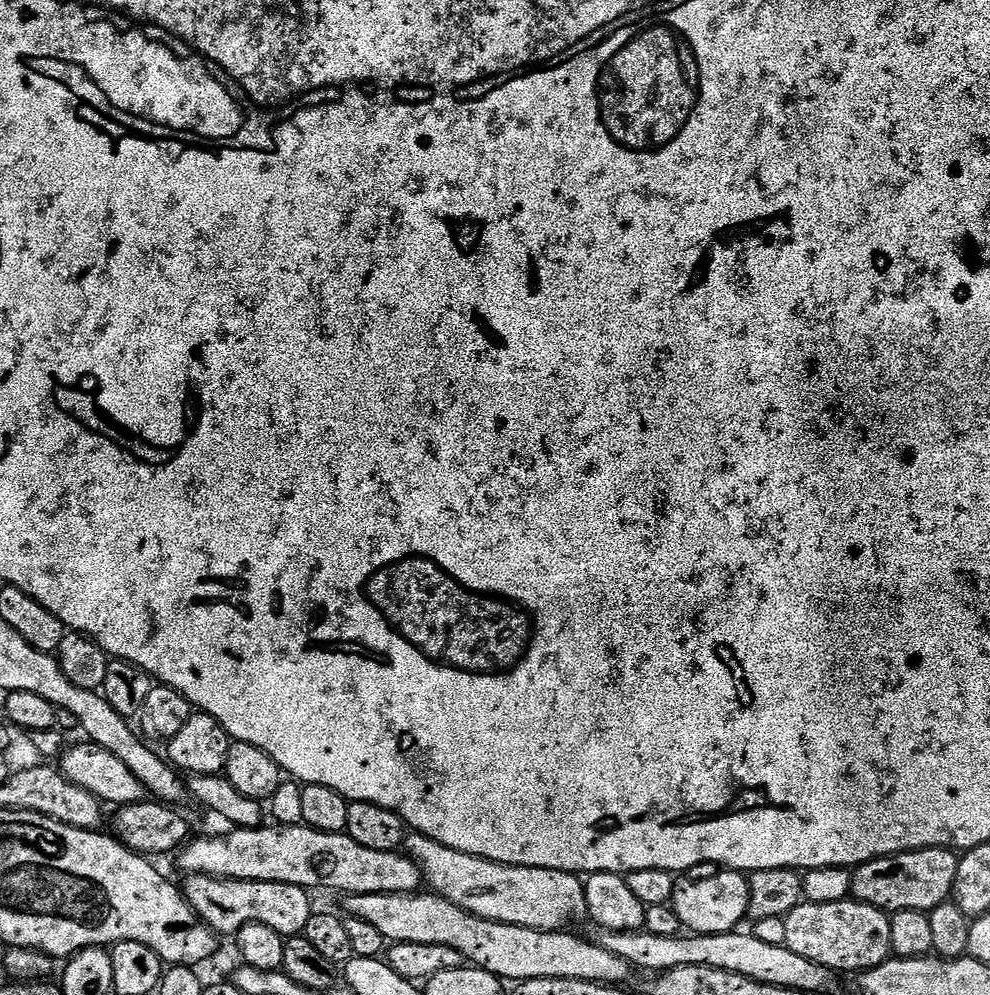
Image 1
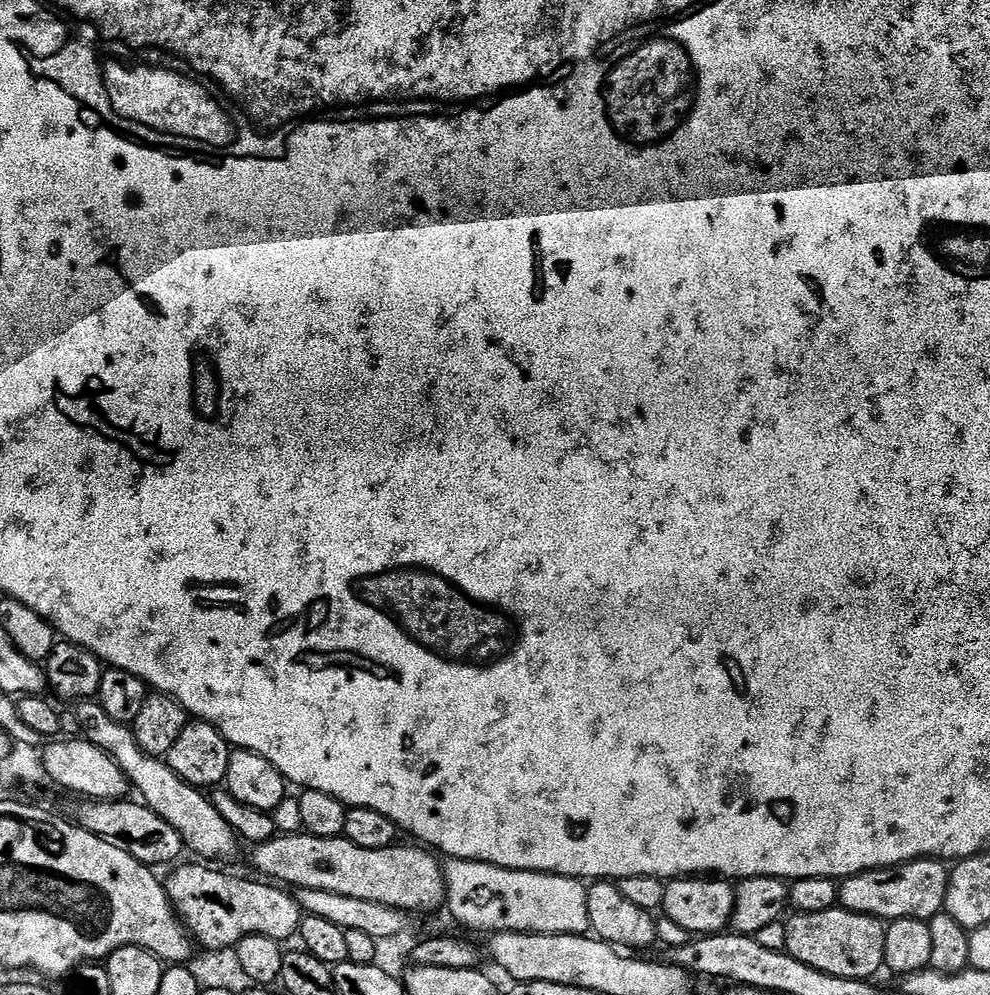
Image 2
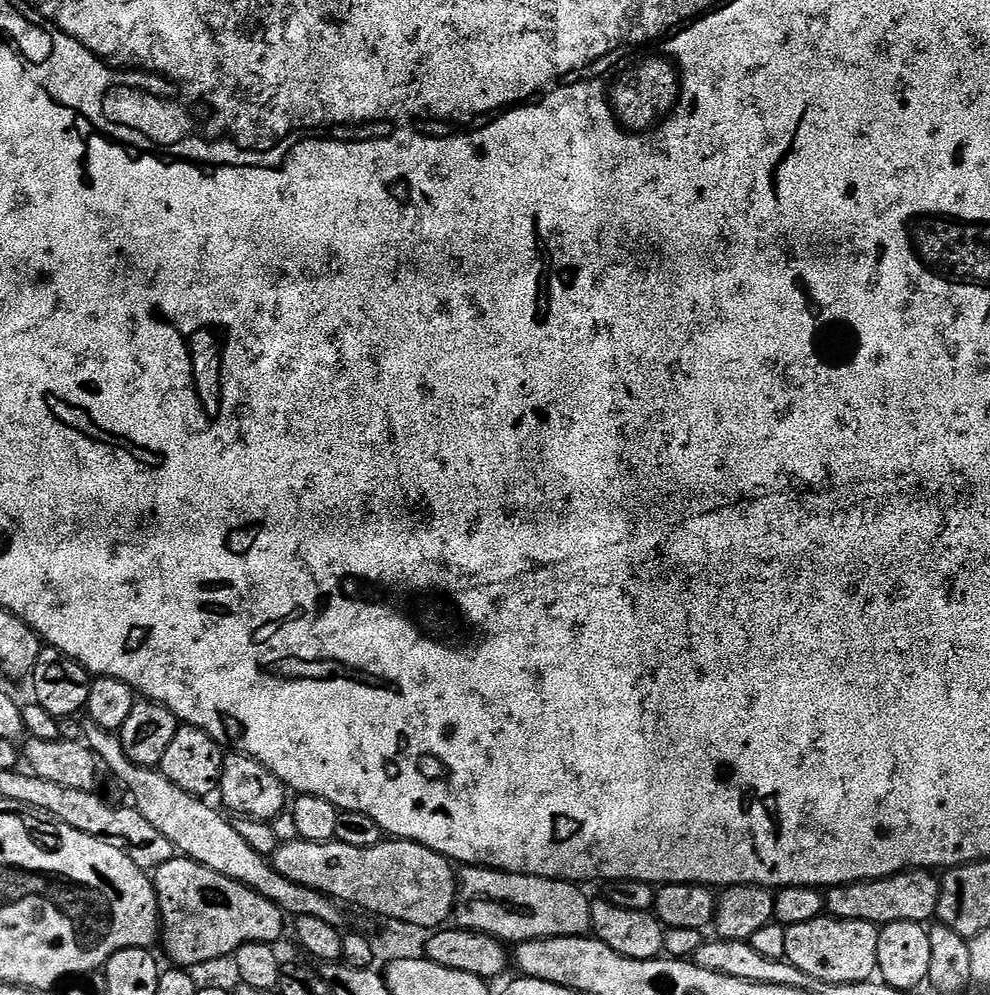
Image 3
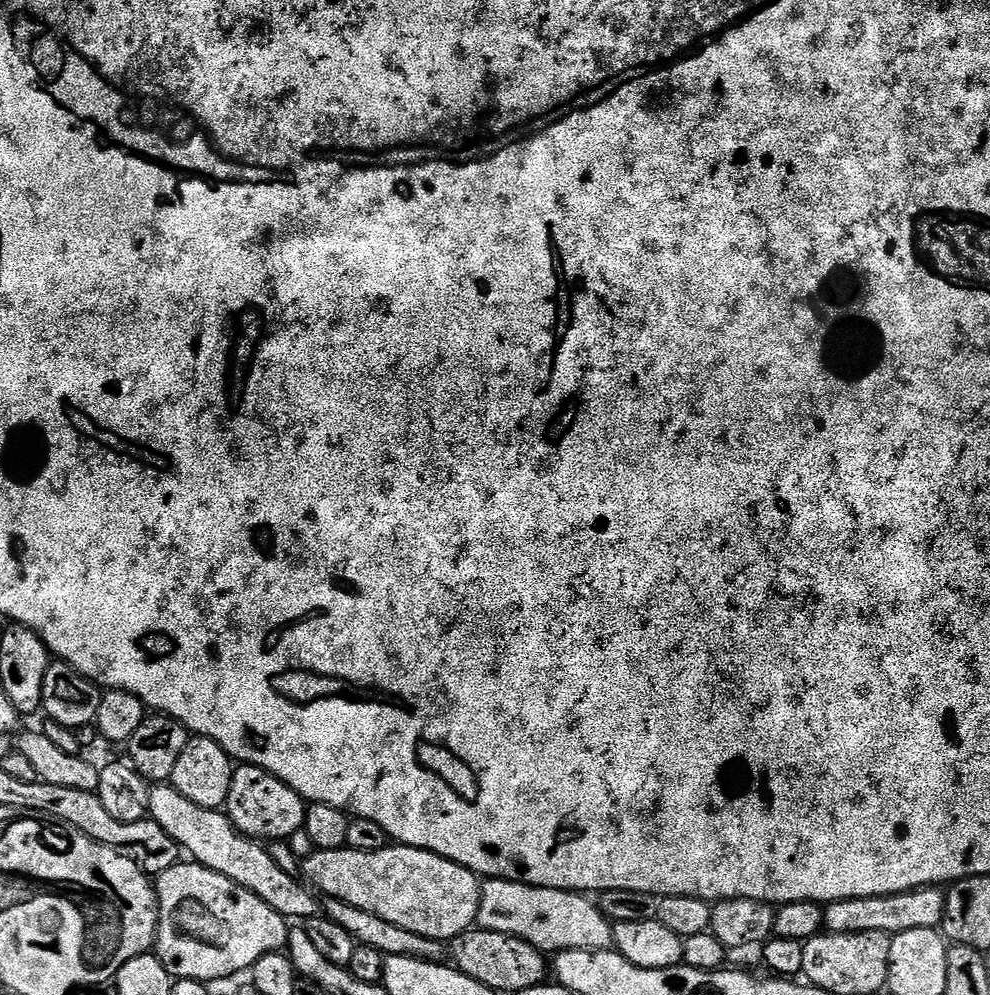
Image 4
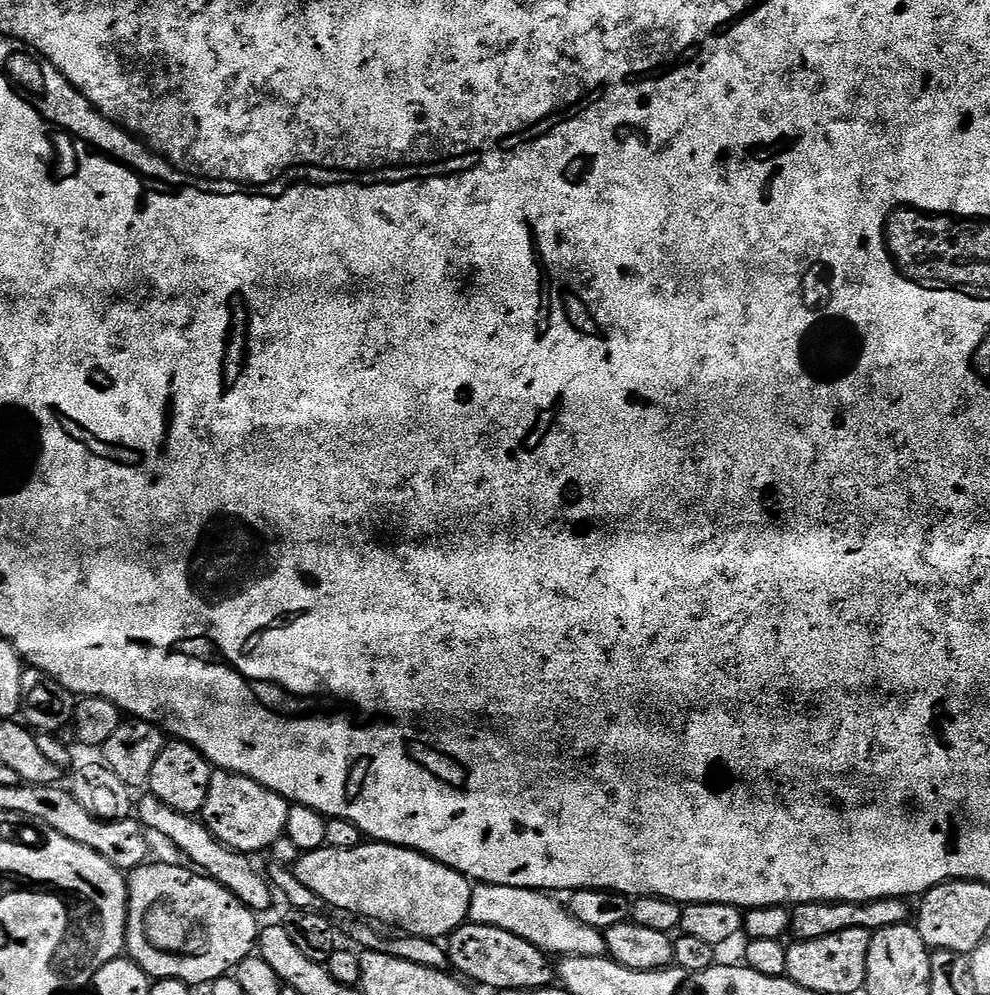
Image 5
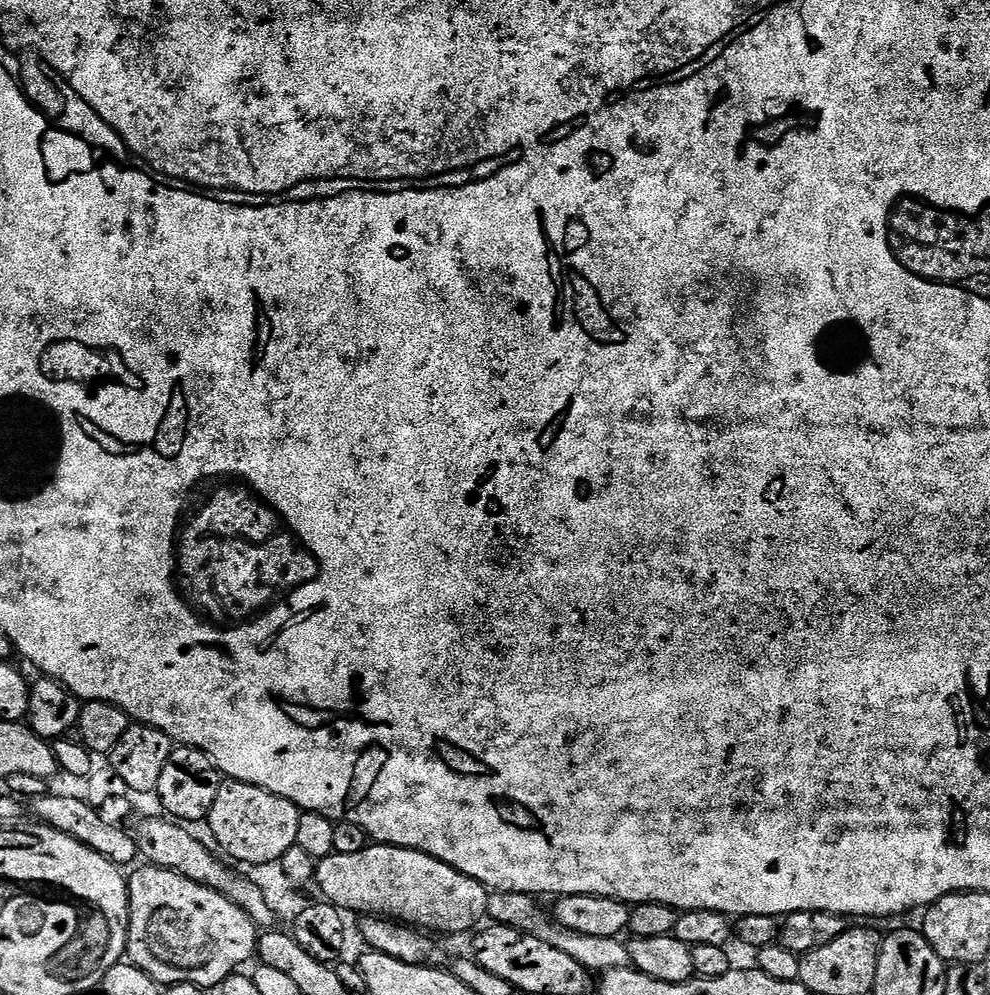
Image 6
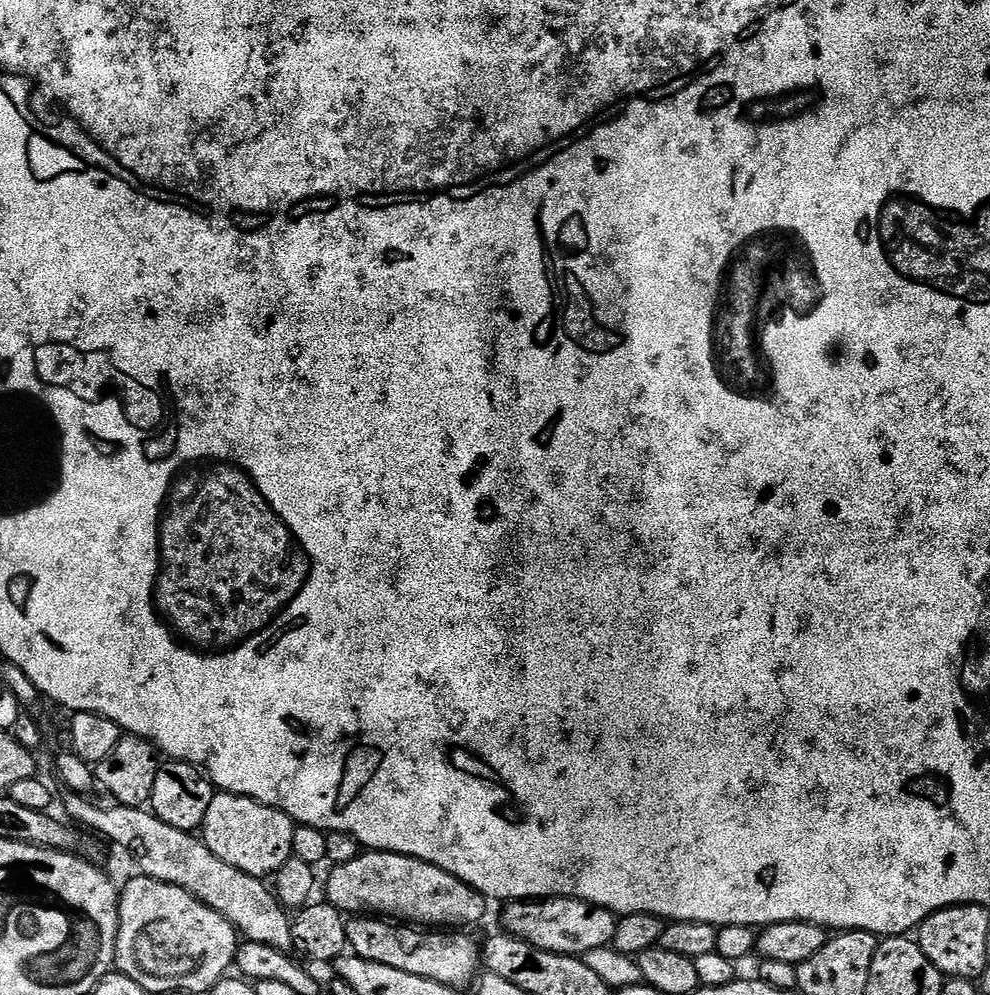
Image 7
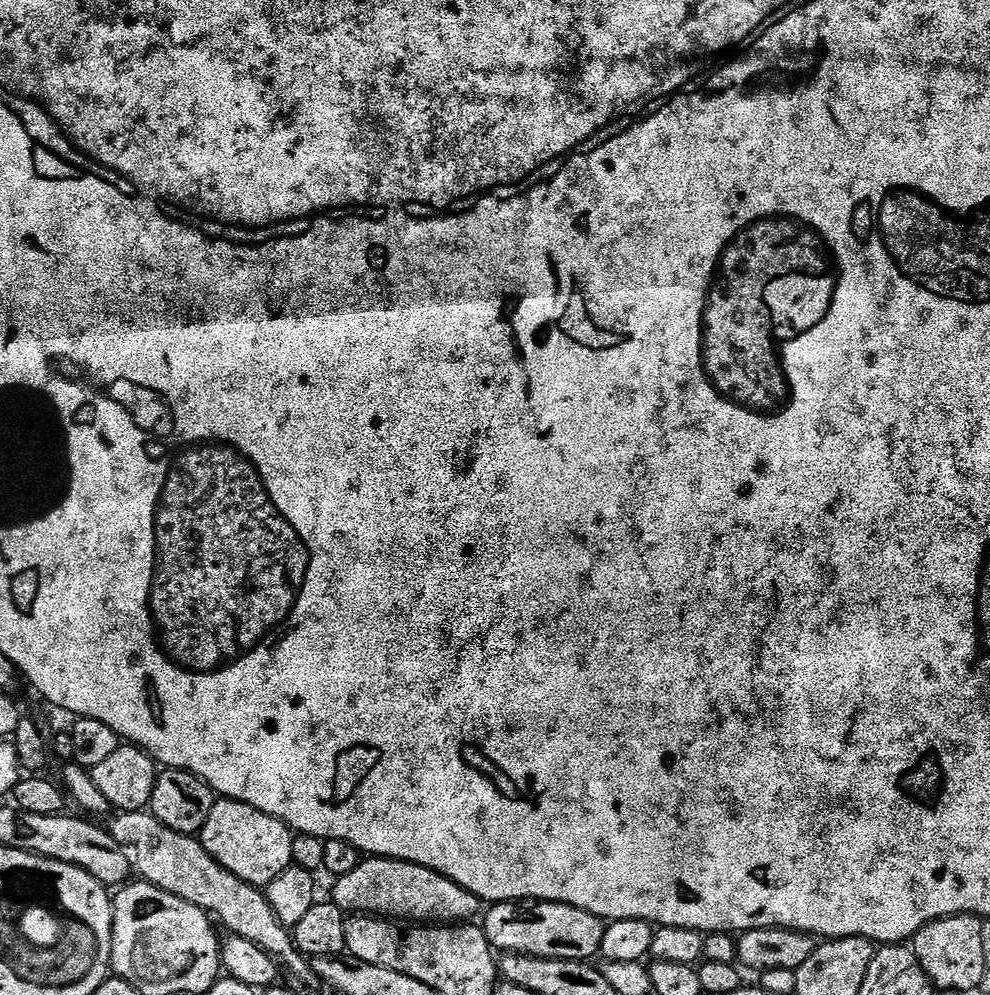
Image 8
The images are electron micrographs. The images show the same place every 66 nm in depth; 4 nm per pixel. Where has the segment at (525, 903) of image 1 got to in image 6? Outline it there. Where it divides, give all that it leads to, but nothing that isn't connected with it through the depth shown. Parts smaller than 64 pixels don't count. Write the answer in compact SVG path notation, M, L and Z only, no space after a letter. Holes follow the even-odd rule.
M492 892L488 897L486 916L489 921L528 932L531 936L536 936L550 946L562 950L562 954L570 954L570 958L574 958L574 962L578 962L589 973L603 974L614 972L618 968L629 967L628 947L621 939L590 938L589 936L578 936L574 932L568 932L550 920L549 922L544 920L544 916L540 913L540 908L536 904L539 903L533 897L521 892Z

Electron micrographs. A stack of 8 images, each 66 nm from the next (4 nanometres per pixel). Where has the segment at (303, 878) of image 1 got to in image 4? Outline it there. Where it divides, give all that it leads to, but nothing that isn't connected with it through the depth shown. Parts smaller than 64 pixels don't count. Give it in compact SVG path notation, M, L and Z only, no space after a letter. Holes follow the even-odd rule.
M385 846L373 852L359 852L343 847L329 852L316 850L308 858L304 864L304 876L317 888L312 887L317 893L340 899L342 903L376 915L394 927L400 927L426 939L451 942L476 924L481 885L476 873L438 854L427 852L424 848Z

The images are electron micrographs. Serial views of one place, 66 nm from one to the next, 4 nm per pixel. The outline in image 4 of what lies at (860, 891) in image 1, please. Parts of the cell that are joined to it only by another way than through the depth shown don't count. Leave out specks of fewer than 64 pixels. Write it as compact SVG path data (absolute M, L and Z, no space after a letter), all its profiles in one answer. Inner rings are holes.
M939 887L915 888L889 896L846 898L823 905L823 931L834 934L878 932L885 937L897 936L906 930L936 928L942 919L943 897Z

